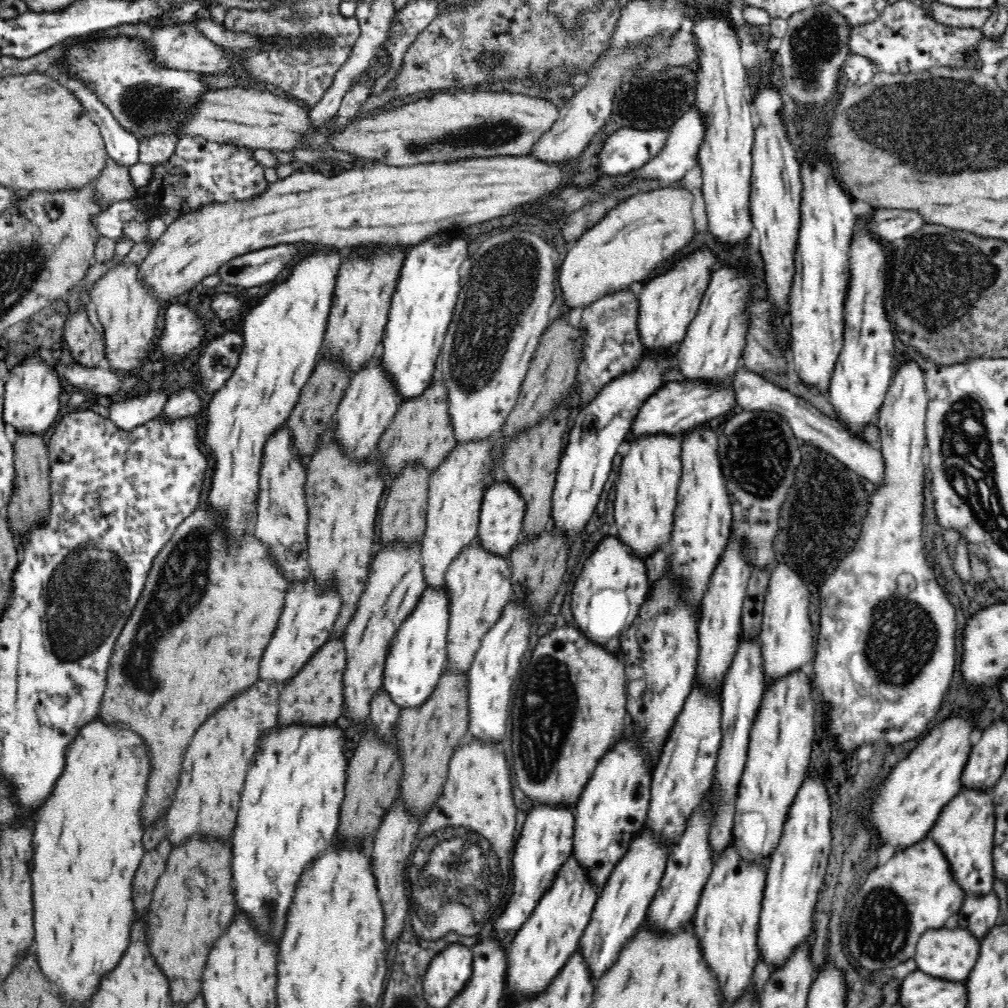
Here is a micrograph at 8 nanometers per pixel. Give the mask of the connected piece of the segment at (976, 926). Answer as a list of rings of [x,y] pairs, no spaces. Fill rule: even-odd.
[[[992,890],[988,894],[966,893],[958,912],[958,926],[969,930],[980,941],[992,926],[1000,922],[1000,899]]]

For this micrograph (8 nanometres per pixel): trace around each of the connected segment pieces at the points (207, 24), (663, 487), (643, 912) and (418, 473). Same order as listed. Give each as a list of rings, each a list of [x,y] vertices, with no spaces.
[[[206,18],[206,20],[198,20],[198,22],[193,21],[193,23],[208,40],[228,51],[230,48],[248,50],[248,48],[254,48],[258,44],[258,41],[254,37],[250,37],[248,33],[226,31],[222,23],[214,23],[212,19]]]
[[[682,434],[641,435],[628,438],[626,455],[621,459],[616,484],[614,520],[617,534],[635,554],[646,560],[660,544],[671,539],[674,509],[680,484]]]
[[[644,824],[633,837],[626,854],[618,860],[618,864],[606,878],[604,886],[599,889],[590,922],[579,942],[581,953],[596,981],[604,970],[608,970],[616,962],[624,942],[628,942],[636,934],[638,926],[647,918],[650,903],[665,873],[670,852],[668,844],[670,843],[666,843],[662,835],[656,835]]]
[[[417,460],[406,464],[390,486],[390,492],[386,496],[386,505],[380,518],[380,540],[383,544],[399,540],[400,542],[412,542],[422,540],[426,530],[427,500],[429,495],[430,471]]]

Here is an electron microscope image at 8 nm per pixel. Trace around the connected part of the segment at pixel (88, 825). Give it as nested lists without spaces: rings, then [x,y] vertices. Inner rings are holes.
[[[99,714],[92,720],[88,720],[82,727],[78,727],[76,738],[66,746],[64,752],[64,770],[61,778],[55,780],[55,784],[50,797],[41,805],[36,814],[33,824],[34,834],[34,856],[32,859],[31,879],[33,884],[33,905],[34,905],[34,928],[36,942],[36,956],[40,962],[40,968],[45,974],[45,978],[58,986],[62,996],[66,1000],[74,1002],[86,1002],[90,996],[96,992],[102,976],[107,974],[118,964],[120,956],[130,944],[130,930],[132,930],[132,917],[135,916],[133,899],[133,880],[135,872],[140,866],[145,849],[142,839],[145,836],[145,825],[141,819],[142,808],[144,808],[144,794],[146,794],[146,782],[150,776],[150,758],[146,752],[146,744],[138,734],[128,730],[128,726],[110,726],[104,722]]]

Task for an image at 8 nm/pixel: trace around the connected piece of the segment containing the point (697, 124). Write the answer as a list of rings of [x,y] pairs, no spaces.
[[[692,109],[685,112],[671,126],[671,131],[664,148],[641,169],[636,169],[626,175],[619,175],[615,186],[620,186],[620,184],[624,186],[624,182],[628,182],[632,178],[657,178],[666,185],[674,185],[678,180],[682,180],[684,174],[696,164],[696,160],[698,161],[698,148],[700,148],[704,130],[706,130],[702,122],[704,122],[704,119],[702,119],[700,111]]]

